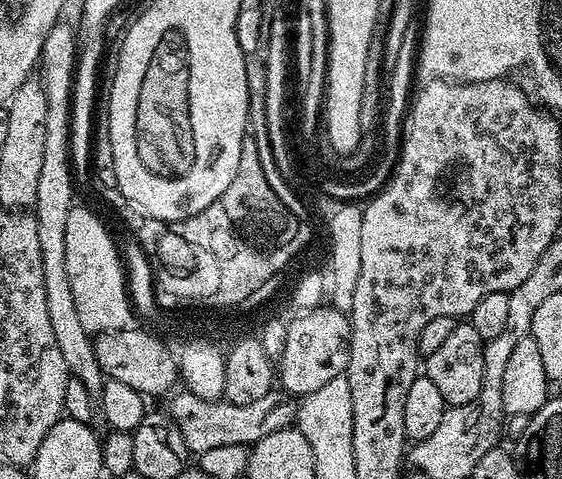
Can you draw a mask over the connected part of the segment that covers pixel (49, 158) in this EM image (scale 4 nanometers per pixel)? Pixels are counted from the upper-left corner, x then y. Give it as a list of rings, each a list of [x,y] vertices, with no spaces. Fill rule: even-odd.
[[[60,20],[48,32],[40,59],[40,81],[48,100],[48,116],[44,126],[44,161],[40,168],[40,180],[36,183],[36,200],[32,213],[36,220],[36,233],[40,239],[40,260],[44,264],[44,296],[48,296],[48,320],[56,335],[56,344],[68,364],[70,377],[80,380],[92,396],[95,408],[101,407],[102,389],[108,381],[96,360],[94,338],[80,324],[80,311],[72,296],[72,283],[68,280],[68,268],[64,264],[64,232],[68,228],[68,212],[76,205],[74,178],[70,175],[70,106],[76,81],[76,63],[80,57],[80,43],[75,27]]]

